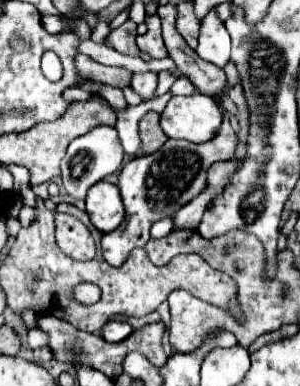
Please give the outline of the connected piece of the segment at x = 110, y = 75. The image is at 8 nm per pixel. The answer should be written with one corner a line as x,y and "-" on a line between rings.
90,58
89,61
91,61
91,63
97,63
97,69
93,71
93,79
91,80
109,84
119,89
130,86
131,78
133,77
131,71
127,71
127,69
123,69
123,67
104,66

